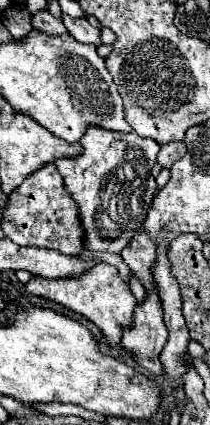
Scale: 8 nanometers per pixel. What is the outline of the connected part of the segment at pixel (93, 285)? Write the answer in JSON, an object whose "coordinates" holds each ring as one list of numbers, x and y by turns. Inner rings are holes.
{"coordinates":[[97,264,97,268,91,268,87,274,79,278,65,278,65,280,33,278,27,284,27,292,39,298,57,302,65,306,67,310,81,314,83,318,87,318,101,330,105,342,113,348,121,342,123,328,129,328,129,324,133,324,133,310,137,306,137,300,131,294,129,286,121,280,117,268,111,264]]}

